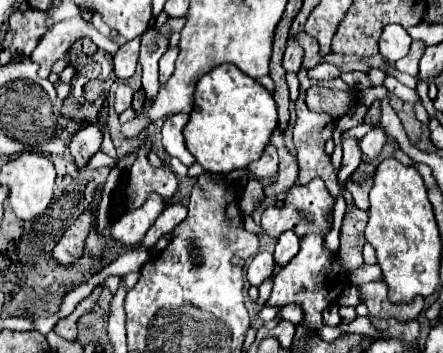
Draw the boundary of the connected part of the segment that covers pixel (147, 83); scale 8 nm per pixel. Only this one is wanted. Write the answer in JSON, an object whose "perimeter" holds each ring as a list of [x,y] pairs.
{"perimeter":[[[148,28],[142,36],[142,50],[140,50],[140,64],[142,64],[142,88],[146,90],[146,102],[142,112],[150,108],[152,100],[158,96],[158,60],[168,50],[168,34],[160,34],[156,28]]]}

